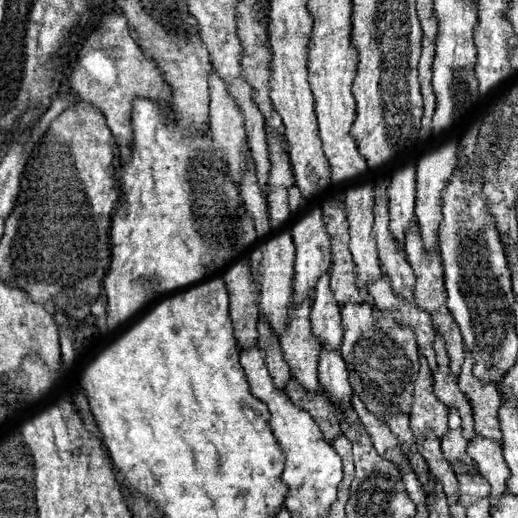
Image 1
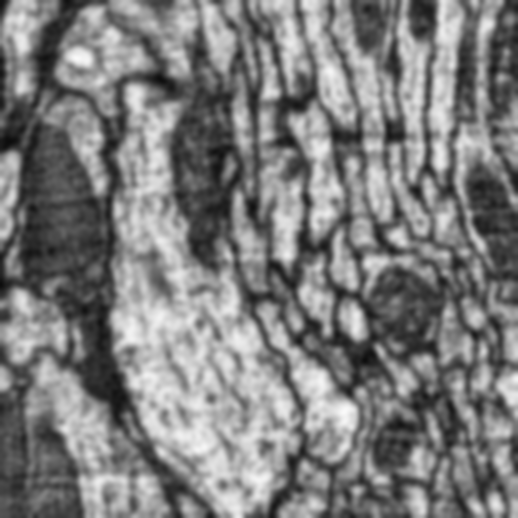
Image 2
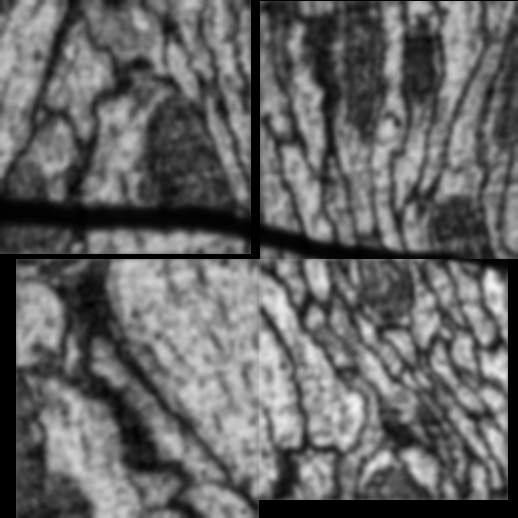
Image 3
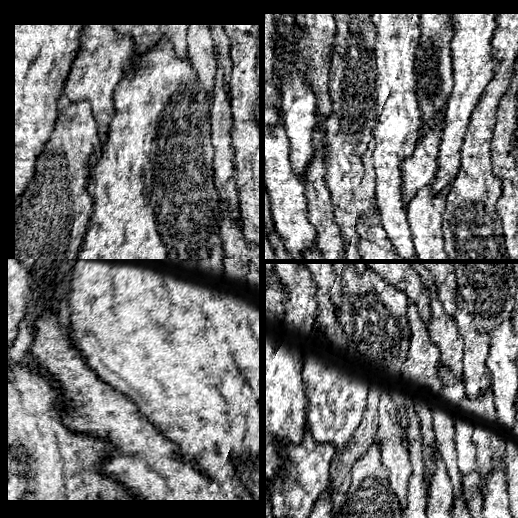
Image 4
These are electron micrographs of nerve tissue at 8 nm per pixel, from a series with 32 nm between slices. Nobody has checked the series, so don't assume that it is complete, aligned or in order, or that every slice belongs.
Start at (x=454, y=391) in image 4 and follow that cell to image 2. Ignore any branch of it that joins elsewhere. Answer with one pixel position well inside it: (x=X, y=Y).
(x=481, y=380)

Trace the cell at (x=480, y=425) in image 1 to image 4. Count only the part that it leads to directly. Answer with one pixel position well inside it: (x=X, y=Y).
(x=477, y=346)

